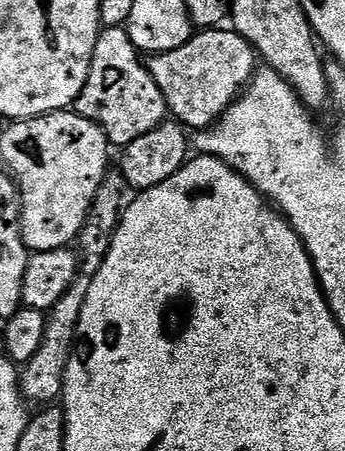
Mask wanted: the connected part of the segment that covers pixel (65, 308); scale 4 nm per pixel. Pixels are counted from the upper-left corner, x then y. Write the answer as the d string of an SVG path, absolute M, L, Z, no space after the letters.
M121 172L107 173L105 180L100 184L100 192L96 192L96 200L92 200L92 208L90 209L90 215L87 216L85 224L82 226L82 231L78 233L76 239L76 253L80 259L80 274L81 276L70 286L68 292L60 301L54 305L54 309L49 311L46 320L46 335L42 338L40 348L36 348L34 355L27 360L20 370L20 385L22 392L27 403L33 404L33 402L42 402L38 404L50 404L50 402L59 397L62 392L62 381L66 375L66 369L68 368L68 360L70 359L70 352L76 345L76 339L78 337L78 321L80 320L80 312L82 311L82 305L84 300L88 296L88 288L90 287L90 279L96 276L96 272L100 272L102 267L102 261L106 259L106 253L108 248L112 244L114 239L114 231L118 228L118 220L122 216L124 201L122 197L128 194L128 187L124 176Z

